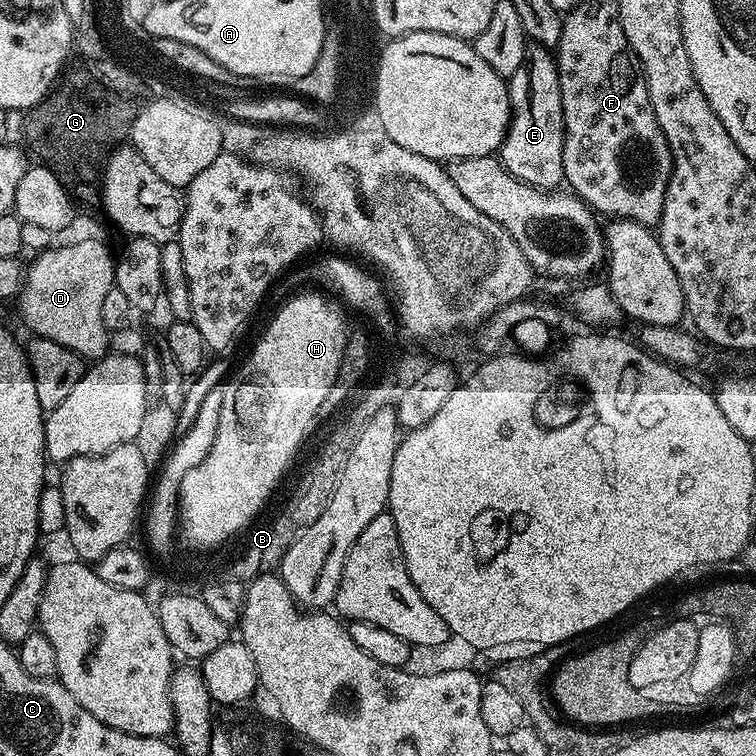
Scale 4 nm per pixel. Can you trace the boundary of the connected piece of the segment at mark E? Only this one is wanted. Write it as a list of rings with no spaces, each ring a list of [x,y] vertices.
[[[525,43],[522,66],[518,66],[518,70],[507,81],[507,86],[512,103],[512,120],[498,153],[500,163],[511,176],[532,188],[559,189],[565,183],[562,164],[564,115],[560,75],[553,49]]]

